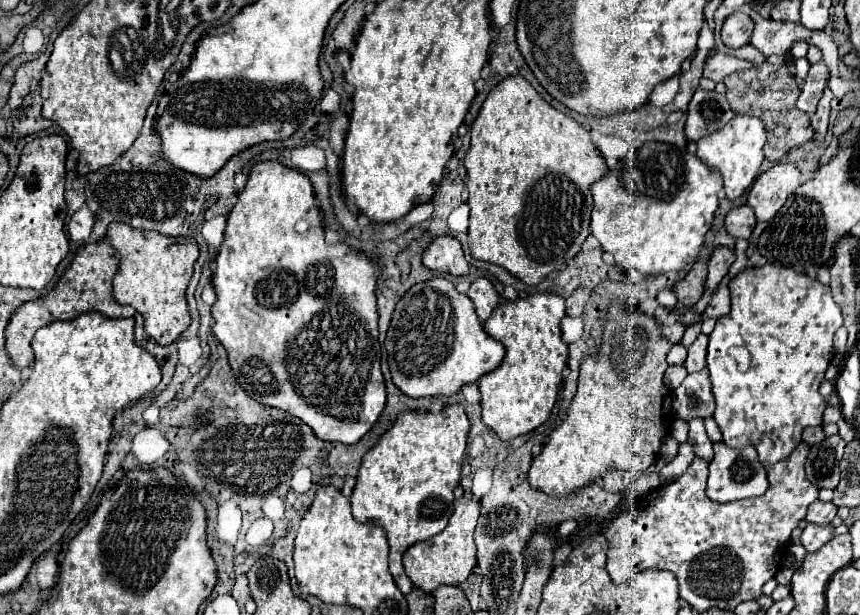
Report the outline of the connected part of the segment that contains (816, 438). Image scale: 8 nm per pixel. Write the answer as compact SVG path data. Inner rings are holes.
M810 427L810 429L804 429L802 439L804 439L808 445L818 445L818 443L822 443L822 441L826 439L826 435L824 435L822 427Z

